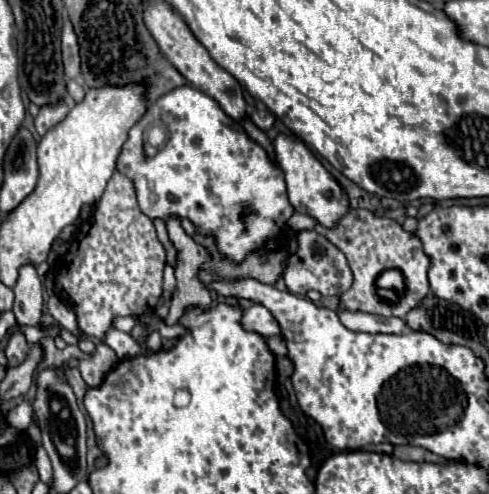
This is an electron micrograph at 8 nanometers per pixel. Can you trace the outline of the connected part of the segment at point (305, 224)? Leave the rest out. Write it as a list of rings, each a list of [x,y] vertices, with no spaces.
[[[292,213],[290,221],[286,221],[286,225],[292,231],[302,231],[302,229],[312,229],[316,225],[316,221],[310,215],[304,215],[304,213]]]

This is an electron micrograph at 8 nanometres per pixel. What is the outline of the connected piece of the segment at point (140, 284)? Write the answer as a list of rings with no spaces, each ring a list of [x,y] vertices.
[[[116,171],[110,177],[94,213],[78,229],[78,239],[70,243],[64,257],[66,269],[58,269],[56,293],[74,307],[86,337],[102,339],[116,315],[144,315],[156,307],[162,295],[166,251],[156,237],[154,223],[140,211],[134,183],[126,175]]]

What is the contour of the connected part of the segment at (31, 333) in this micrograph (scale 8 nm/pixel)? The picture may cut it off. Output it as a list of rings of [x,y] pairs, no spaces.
[[[23,326],[20,330],[25,335],[26,340],[29,344],[37,343],[40,339],[44,337],[56,337],[56,335],[60,333],[58,329],[42,330],[39,327],[30,326]]]

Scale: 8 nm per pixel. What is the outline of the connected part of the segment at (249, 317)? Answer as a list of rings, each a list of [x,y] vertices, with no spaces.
[[[258,303],[244,311],[242,325],[248,331],[256,331],[256,333],[260,333],[264,337],[272,337],[272,335],[280,335],[282,333],[278,321],[274,319],[274,315],[264,305],[258,305]]]

